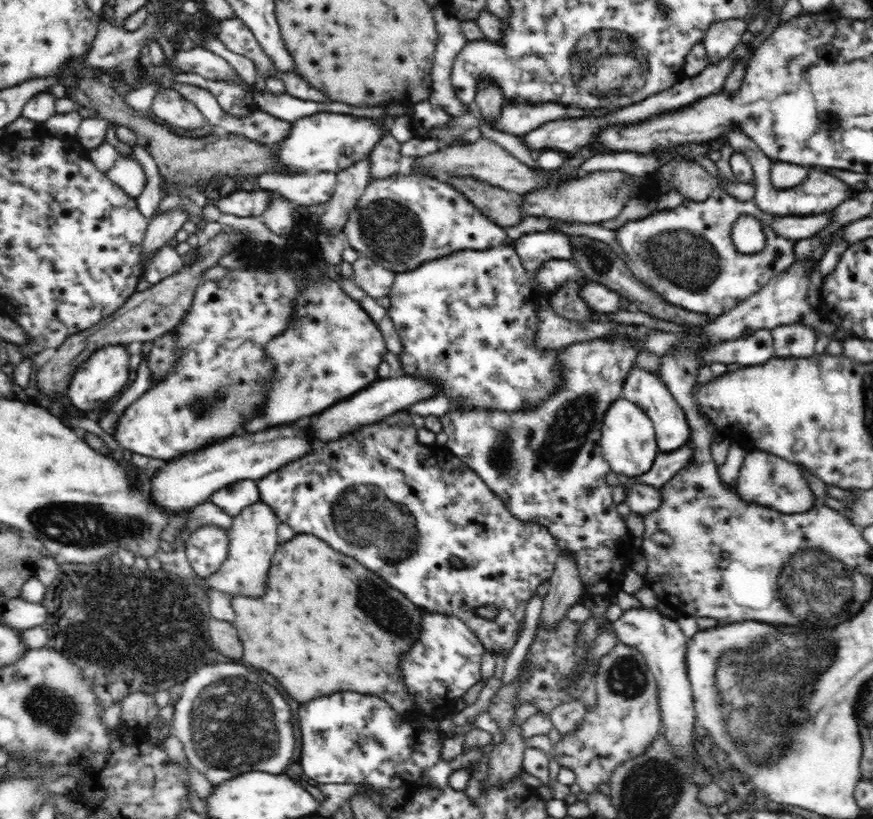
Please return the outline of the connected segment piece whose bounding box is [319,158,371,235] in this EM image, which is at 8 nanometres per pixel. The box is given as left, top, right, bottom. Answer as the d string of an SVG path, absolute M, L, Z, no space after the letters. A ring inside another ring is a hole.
M368 158L338 172L334 194L325 204L326 212L320 216L321 229L330 235L340 233L370 181Z

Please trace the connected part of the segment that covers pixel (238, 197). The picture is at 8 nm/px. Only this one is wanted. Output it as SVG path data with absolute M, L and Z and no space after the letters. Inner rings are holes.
M257 187L252 191L235 190L226 197L220 197L213 204L224 214L232 214L240 218L244 216L260 218L274 195L276 192Z

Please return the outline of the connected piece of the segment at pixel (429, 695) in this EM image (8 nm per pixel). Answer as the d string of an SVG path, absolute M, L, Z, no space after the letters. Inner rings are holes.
M421 608L422 630L420 638L414 644L412 652L404 654L402 676L412 697L414 706L418 706L428 717L432 717L428 704L446 708L446 702L462 698L482 676L482 654L485 648L472 629L459 618L448 614L438 614Z

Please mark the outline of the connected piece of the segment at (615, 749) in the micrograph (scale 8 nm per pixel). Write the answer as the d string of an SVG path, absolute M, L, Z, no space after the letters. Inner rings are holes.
M618 643L608 654L602 656L596 665L596 704L586 709L582 724L576 732L562 736L560 741L553 745L550 756L560 767L566 767L575 772L575 783L588 794L599 791L601 784L608 784L616 766L644 755L657 738L661 728L657 682L645 658L636 648Z

